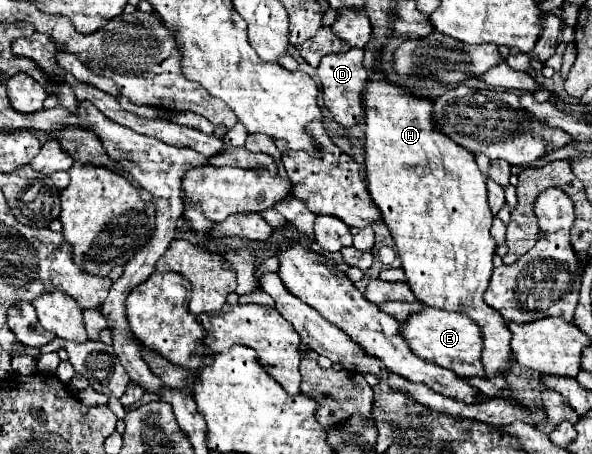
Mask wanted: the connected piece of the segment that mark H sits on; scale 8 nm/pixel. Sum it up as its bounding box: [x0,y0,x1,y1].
[363,75,511,379]

